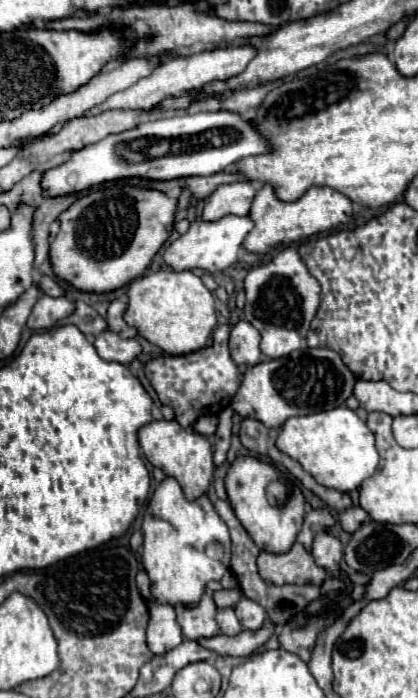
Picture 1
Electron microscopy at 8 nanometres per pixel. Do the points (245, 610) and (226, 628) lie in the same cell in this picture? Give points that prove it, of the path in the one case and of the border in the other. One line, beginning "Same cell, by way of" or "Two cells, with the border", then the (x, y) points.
Two cells, with the border (234, 608), (235, 615), (237, 616), (237, 619), (239, 619), (239, 623), (241, 623), (241, 625), (243, 626), (243, 630)

